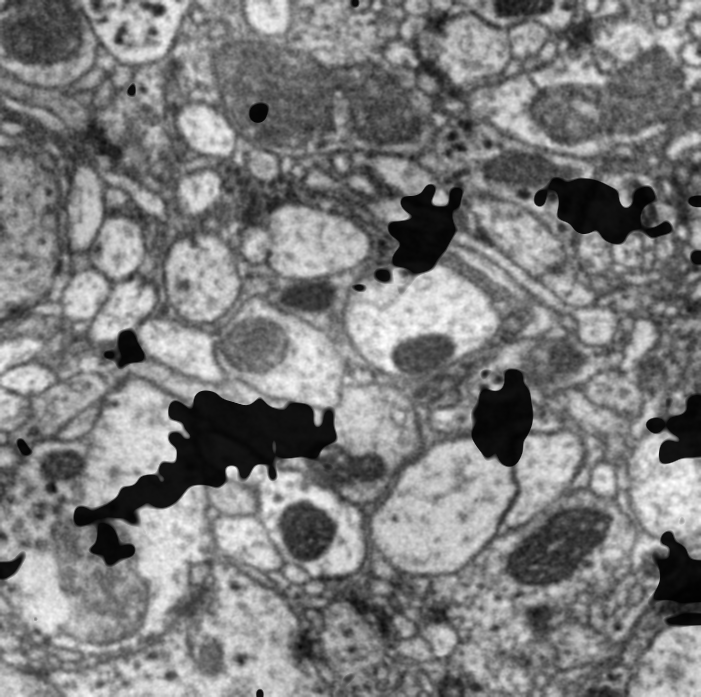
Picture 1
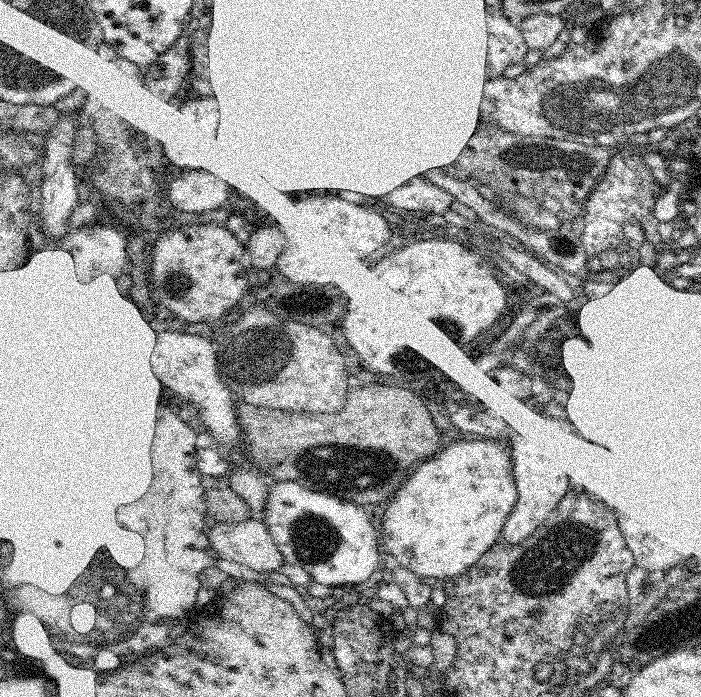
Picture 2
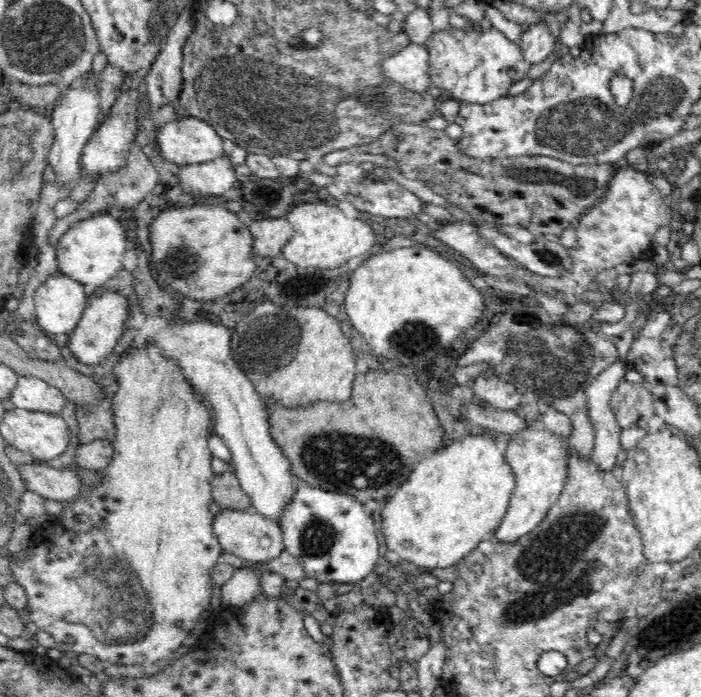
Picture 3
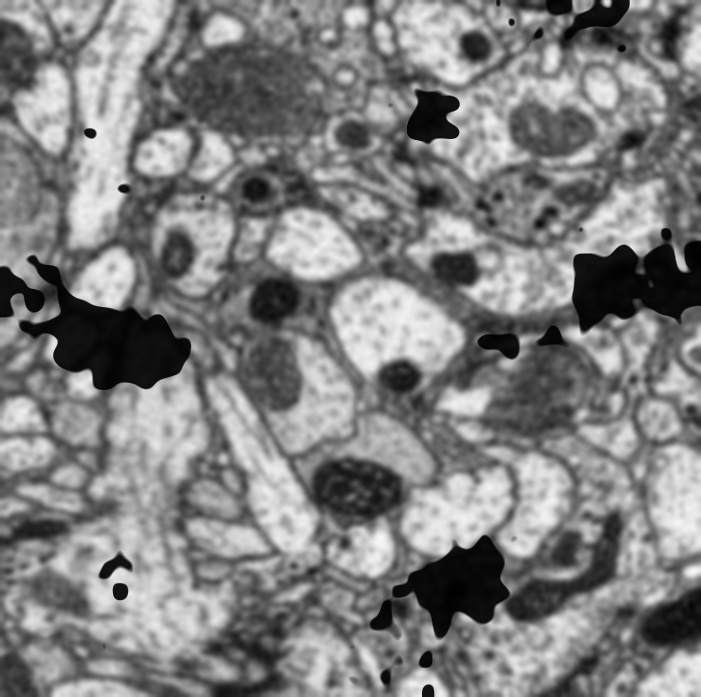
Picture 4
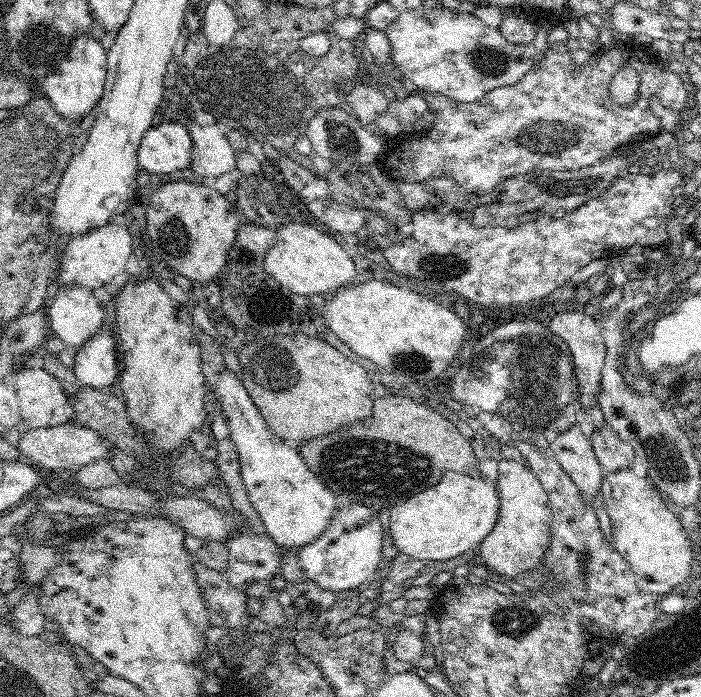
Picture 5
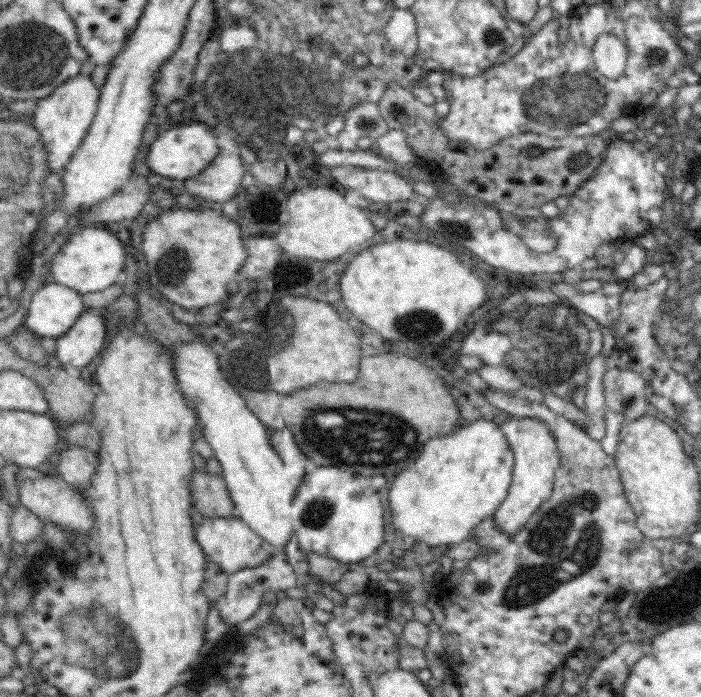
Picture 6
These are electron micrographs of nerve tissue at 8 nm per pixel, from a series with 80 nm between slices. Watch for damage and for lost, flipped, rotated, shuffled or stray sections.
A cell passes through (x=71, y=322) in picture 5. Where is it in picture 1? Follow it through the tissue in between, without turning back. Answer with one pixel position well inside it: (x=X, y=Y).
(x=87, y=292)

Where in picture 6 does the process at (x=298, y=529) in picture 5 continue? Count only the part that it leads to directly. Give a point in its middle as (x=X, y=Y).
(x=264, y=494)

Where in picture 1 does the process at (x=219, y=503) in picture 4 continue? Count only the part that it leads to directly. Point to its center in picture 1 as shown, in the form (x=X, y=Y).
(x=232, y=498)

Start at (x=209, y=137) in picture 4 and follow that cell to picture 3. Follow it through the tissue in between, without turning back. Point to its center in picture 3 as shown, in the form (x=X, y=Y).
(x=214, y=178)

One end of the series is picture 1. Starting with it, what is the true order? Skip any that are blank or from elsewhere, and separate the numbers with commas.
1, 2, 3, 6, 4, 5

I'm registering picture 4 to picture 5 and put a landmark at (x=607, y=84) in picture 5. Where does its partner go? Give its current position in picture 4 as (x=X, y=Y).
(x=583, y=76)

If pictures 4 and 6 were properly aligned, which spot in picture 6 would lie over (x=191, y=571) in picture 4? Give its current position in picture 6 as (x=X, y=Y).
(x=199, y=586)

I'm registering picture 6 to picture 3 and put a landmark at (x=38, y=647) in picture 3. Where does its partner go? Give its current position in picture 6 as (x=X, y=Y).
(x=30, y=692)

